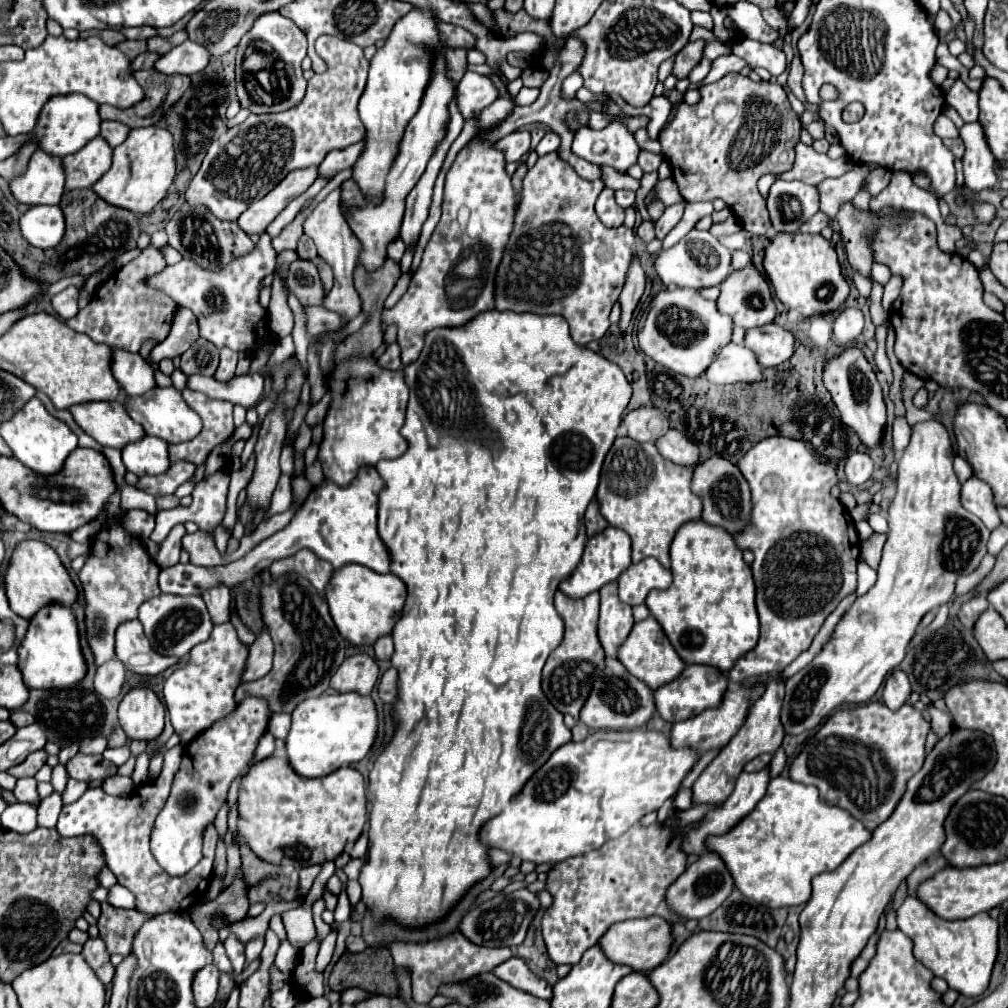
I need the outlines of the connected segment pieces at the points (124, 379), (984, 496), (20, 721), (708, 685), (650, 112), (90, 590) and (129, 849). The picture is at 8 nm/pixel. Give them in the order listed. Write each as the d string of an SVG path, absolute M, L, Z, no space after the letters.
M113 350L113 354L115 358L111 370L129 398L147 394L157 386L155 370L141 354L127 354L125 350Z
M971 476L969 480L965 480L961 484L961 504L971 514L981 518L981 522L989 530L993 530L993 528L997 528L1001 524L999 516L997 516L997 508L993 504L993 492L983 480Z
M15 710L15 712L11 712L9 720L13 722L13 726L15 726L15 728L21 728L21 726L25 726L25 724L35 722L35 720L33 720L33 716L31 716L29 712L23 712L23 710Z
M687 666L687 670L683 670L683 674L679 678L675 678L671 684L665 684L659 690L655 690L657 714L667 722L679 722L679 720L693 718L693 716L701 714L703 710L717 708L723 702L727 684L729 684L727 674L723 674L721 670L715 670L713 666Z
M611 93L609 97L619 105L625 114L649 116L651 122L647 126L647 134L649 134L649 140L657 140L659 130L663 128L663 124L667 122L667 116L671 112L671 102L665 96L653 98L645 108L634 108L617 94Z
M115 494L107 504L107 512L99 516L99 520L105 522L105 526L95 536L93 554L85 562L83 570L79 572L79 578L83 584L83 596L87 600L87 606L85 606L87 638L93 648L97 666L113 658L115 628L125 620L137 618L137 608L145 600L161 594L157 586L157 576L161 568L153 562L153 558L147 554L147 550L137 538L131 538L125 534L117 512L119 512L119 498Z
M179 746L163 752L163 758L165 758L163 770L153 784L151 782L143 784L143 796L135 792L127 798L119 798L119 796L109 796L101 786L89 786L89 790L85 790L85 794L77 802L63 806L59 822L57 822L57 832L63 836L93 834L97 838L97 842L103 846L103 852L107 854L107 868L117 876L121 886L127 886L137 896L137 910L147 912L147 914L163 914L169 910L177 912L177 910L187 910L195 906L197 902L203 900L203 894L213 876L213 856L215 856L215 846L217 846L215 828L205 831L203 858L195 866L195 870L189 874L189 878L169 876L155 862L151 848L149 848L149 836L153 830L153 822L167 800L173 776L179 770L181 752L183 750Z

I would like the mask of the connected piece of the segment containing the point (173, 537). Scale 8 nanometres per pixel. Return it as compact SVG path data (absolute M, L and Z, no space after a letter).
M177 524L177 526L169 532L169 536L161 542L161 550L159 550L159 556L157 556L157 560L155 560L161 568L179 562L181 536L183 536L183 534L185 534L185 526L183 526L183 524Z

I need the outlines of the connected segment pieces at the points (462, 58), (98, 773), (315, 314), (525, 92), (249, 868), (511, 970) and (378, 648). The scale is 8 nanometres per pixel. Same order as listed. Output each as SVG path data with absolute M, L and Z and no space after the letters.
M447 50L445 54L447 54L451 78L455 78L455 82L459 82L459 78L463 78L463 74L465 74L465 66L467 66L467 50Z
M77 754L67 762L67 774L75 780L83 780L89 784L101 784L107 778L117 776L117 766L107 762L103 756L83 756Z
M303 306L303 312L307 316L307 336L317 336L323 330L337 330L341 326L341 318L335 312L329 312L323 306Z
M522 87L520 92L515 95L513 101L515 105L518 106L525 106L530 105L535 102L540 94L539 88L529 88L529 87Z
M243 844L241 846L241 860L243 860L243 880L247 884L247 888L255 886L261 878L267 878L267 876L273 876L277 874L277 866L273 868L271 864L255 858L255 854L251 854L251 850Z
M513 956L505 962L501 962L499 966L495 966L493 972L499 978L503 978L505 982L513 982L513 986L523 990L523 992L531 992L533 996L539 996L545 1000L551 998L551 986L545 980L537 978L521 958Z
M387 636L387 638L381 638L379 642L375 642L375 654L377 658L391 658L393 656L393 638Z

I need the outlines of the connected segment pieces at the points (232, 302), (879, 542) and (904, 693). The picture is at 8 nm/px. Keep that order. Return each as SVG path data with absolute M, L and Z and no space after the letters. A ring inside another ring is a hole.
M263 234L255 250L243 258L231 262L225 270L209 272L197 266L195 262L181 260L173 266L165 266L159 274L145 278L145 284L155 290L163 290L171 296L179 306L193 310L199 318L201 338L213 342L217 348L229 346L235 352L258 352L270 350L273 336L267 324L267 314L259 306L259 290L261 280L275 270L275 256L277 252L271 246L269 234ZM211 294L211 302L209 302Z
M873 532L867 540L861 542L861 558L863 558L871 568L877 568L877 564L879 564L879 560L881 560L883 544L885 544L885 534L879 534L879 532Z
M895 672L893 676L893 684L885 684L885 690L883 690L883 702L897 710L899 706L903 706L907 702L911 694L911 684L909 684L909 678L905 672Z

